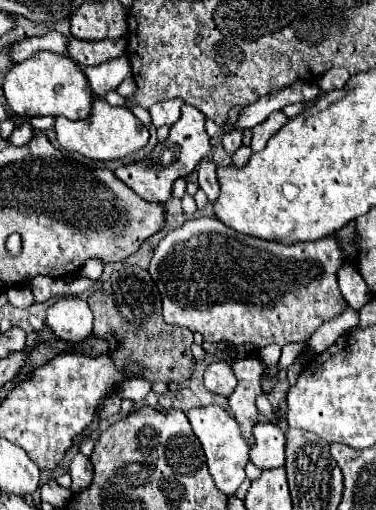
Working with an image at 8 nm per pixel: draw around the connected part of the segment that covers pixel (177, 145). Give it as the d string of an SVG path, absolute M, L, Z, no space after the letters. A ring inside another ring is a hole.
M184 105L180 121L170 127L166 141L158 143L144 161L138 161L128 167L120 167L114 173L120 181L124 181L128 187L132 187L132 191L136 195L140 195L144 201L164 203L170 199L174 181L178 177L188 177L200 165L200 161L210 155L212 155L212 143L210 143L210 135L206 133L204 113L200 113L200 109L196 109L192 105Z

